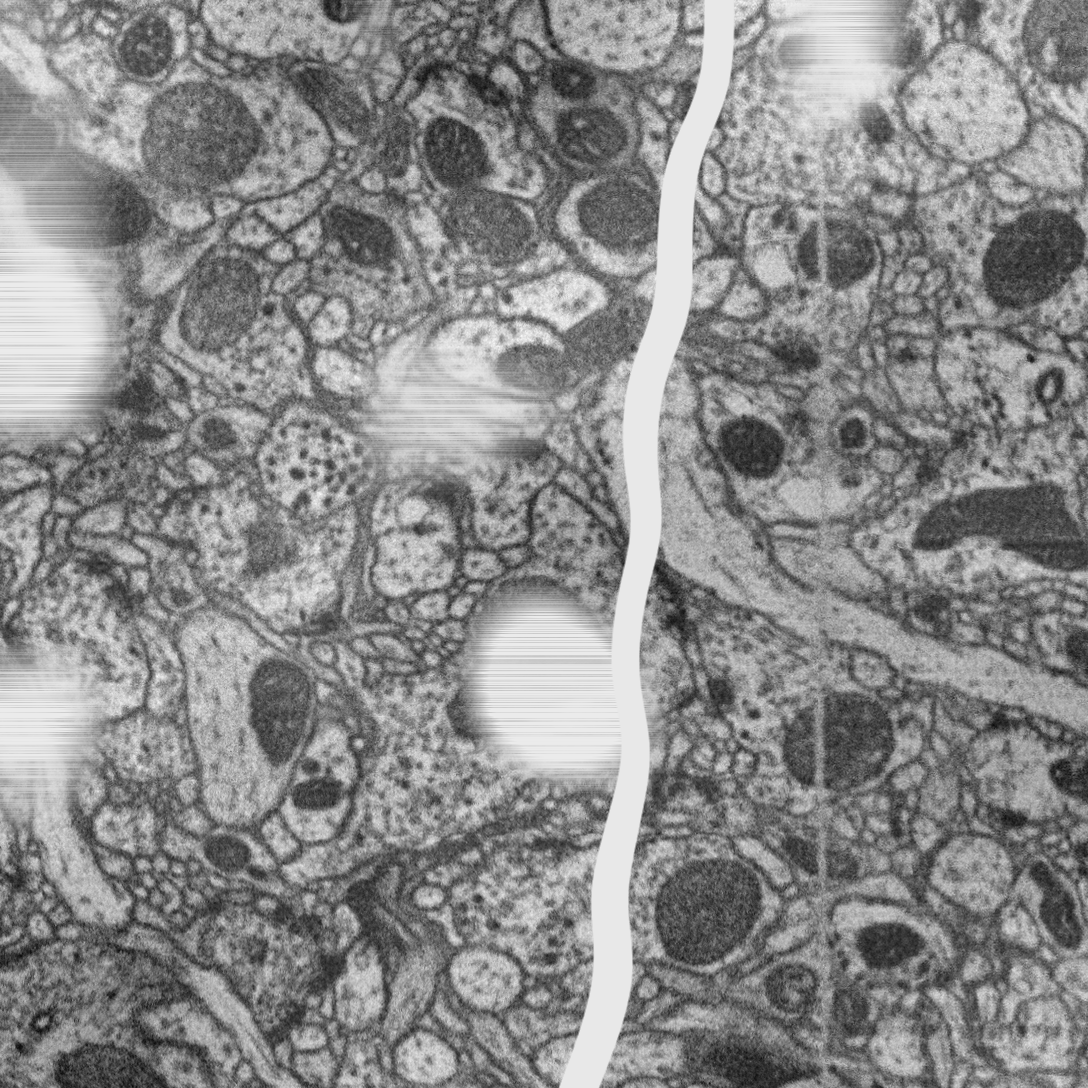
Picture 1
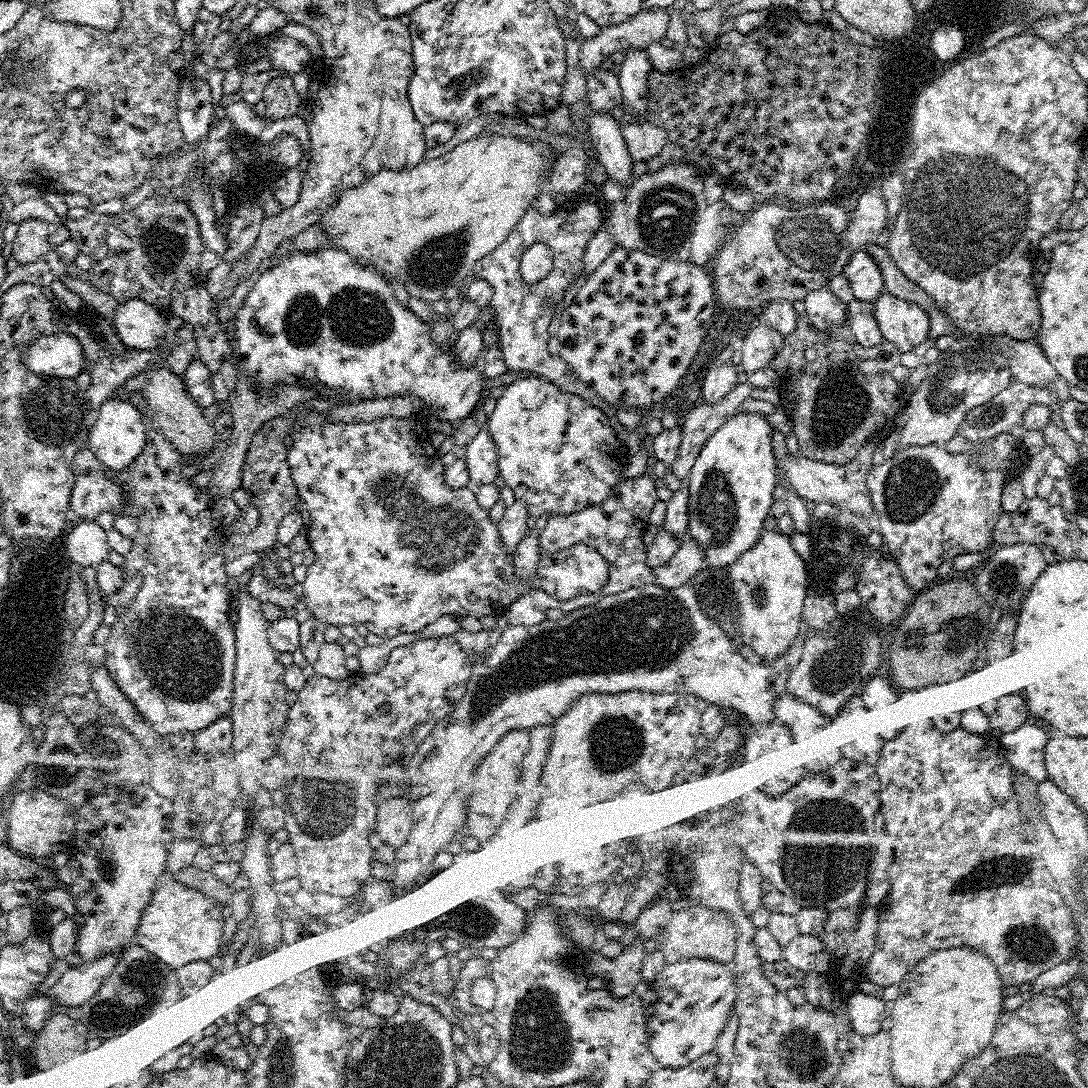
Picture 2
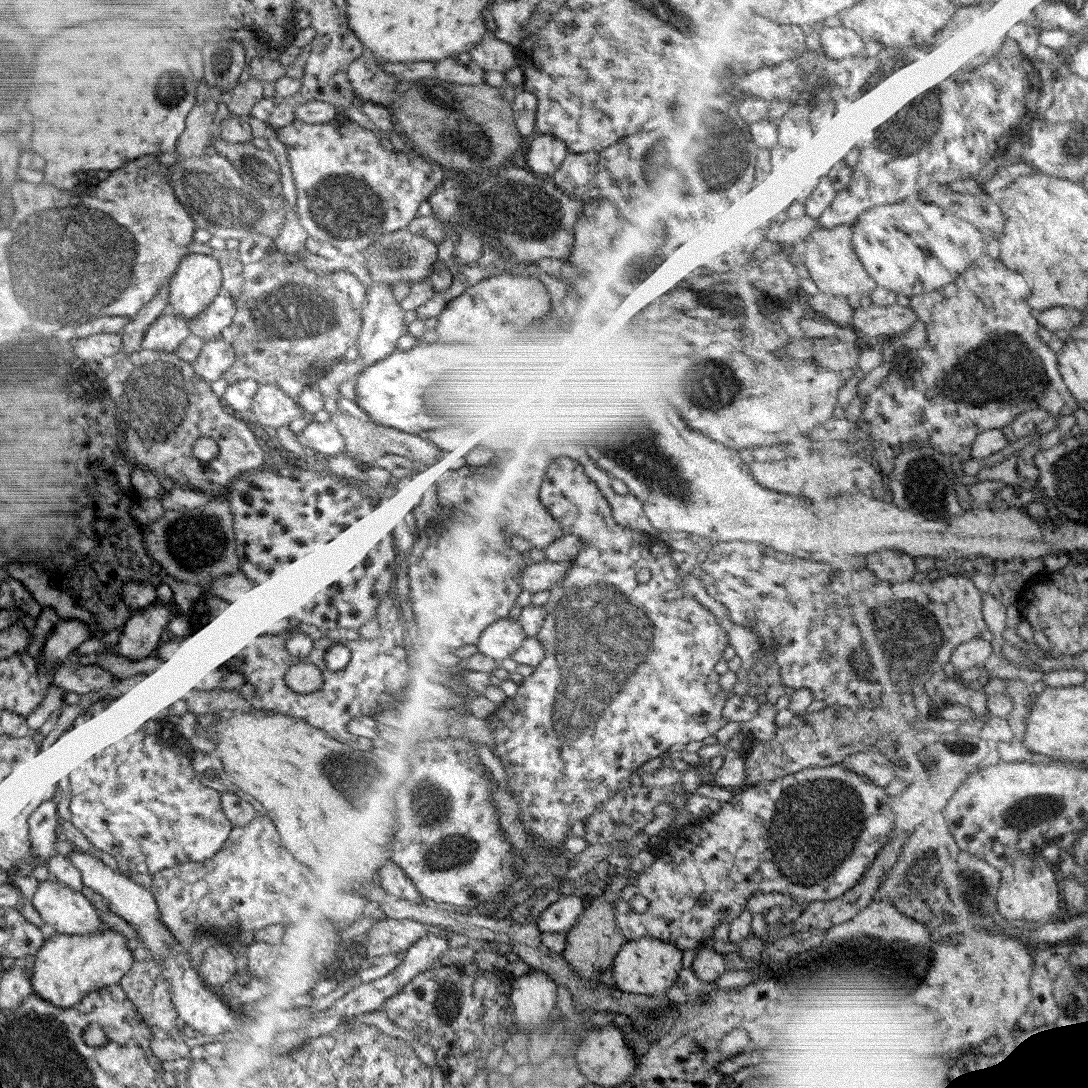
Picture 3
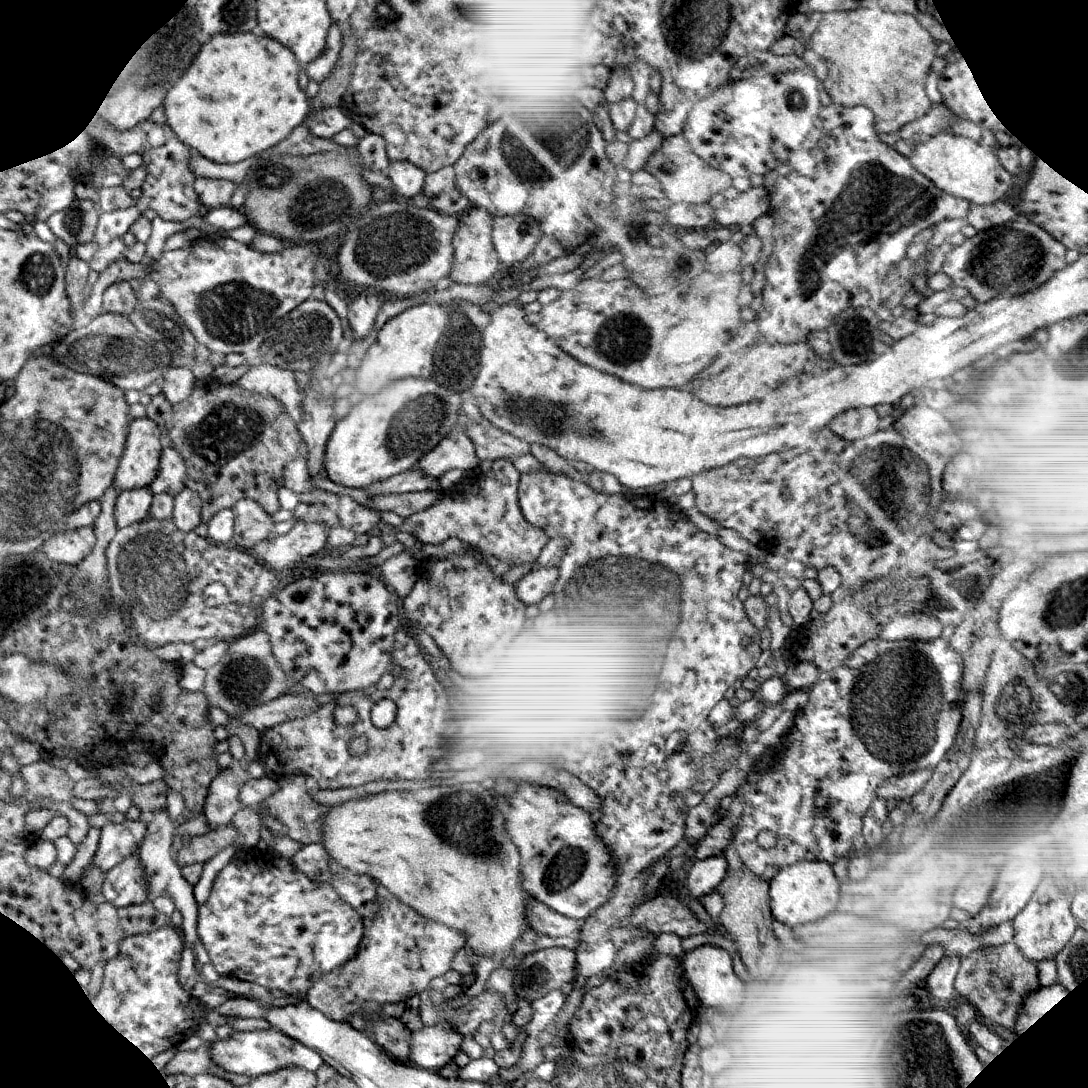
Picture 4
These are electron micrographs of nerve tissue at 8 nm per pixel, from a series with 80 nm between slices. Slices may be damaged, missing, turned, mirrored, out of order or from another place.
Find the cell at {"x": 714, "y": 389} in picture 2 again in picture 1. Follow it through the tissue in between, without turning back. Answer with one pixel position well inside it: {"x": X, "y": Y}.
{"x": 343, "y": 376}

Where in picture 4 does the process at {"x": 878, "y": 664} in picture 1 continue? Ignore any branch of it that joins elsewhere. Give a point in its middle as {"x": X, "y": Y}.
{"x": 857, "y": 422}

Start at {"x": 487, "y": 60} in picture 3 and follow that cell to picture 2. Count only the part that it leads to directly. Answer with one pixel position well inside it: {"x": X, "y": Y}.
{"x": 1011, "y": 713}

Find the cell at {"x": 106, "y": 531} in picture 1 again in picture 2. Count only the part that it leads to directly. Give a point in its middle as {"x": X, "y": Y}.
{"x": 604, "y": 130}

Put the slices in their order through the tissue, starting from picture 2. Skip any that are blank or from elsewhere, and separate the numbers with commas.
2, 3, 4, 1

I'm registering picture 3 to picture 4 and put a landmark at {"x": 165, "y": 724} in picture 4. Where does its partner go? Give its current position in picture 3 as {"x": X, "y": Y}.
{"x": 107, "y": 548}

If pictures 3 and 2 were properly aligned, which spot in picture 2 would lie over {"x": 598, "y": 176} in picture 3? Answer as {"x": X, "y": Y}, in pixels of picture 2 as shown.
{"x": 853, "y": 760}

